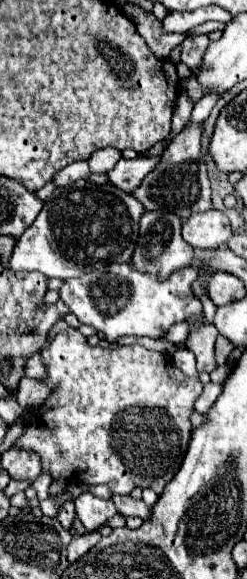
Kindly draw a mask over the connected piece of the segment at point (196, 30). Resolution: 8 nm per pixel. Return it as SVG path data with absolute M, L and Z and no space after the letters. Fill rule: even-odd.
M208 21L189 30L187 33L185 33L185 37L195 37L197 35L209 34L210 32L215 30L223 31L224 29L225 24L218 21Z

